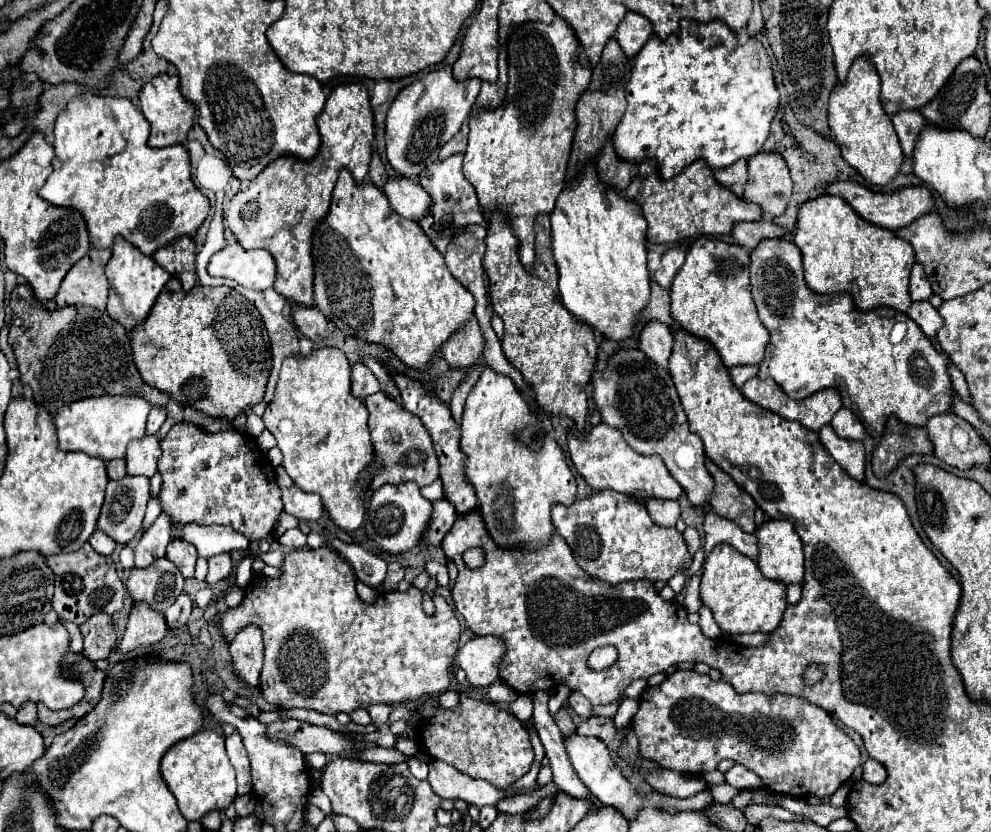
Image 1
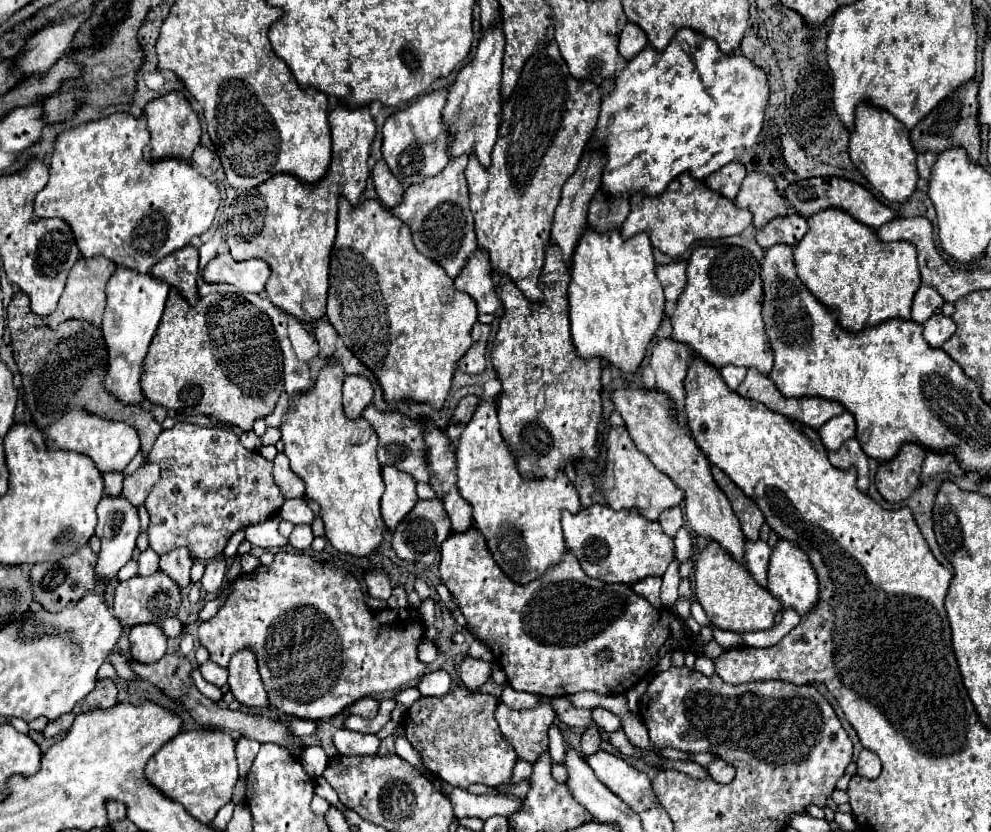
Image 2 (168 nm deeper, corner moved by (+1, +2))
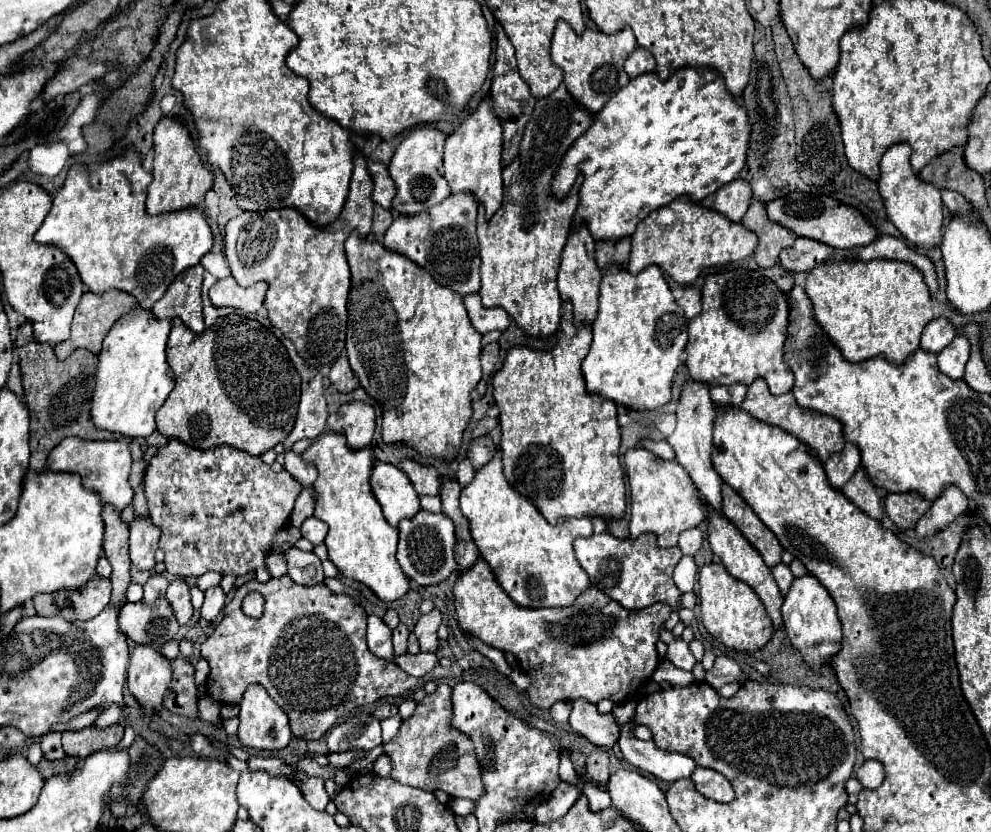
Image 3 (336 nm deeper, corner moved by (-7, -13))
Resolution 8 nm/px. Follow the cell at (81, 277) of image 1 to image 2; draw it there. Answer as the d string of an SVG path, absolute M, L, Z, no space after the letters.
M82 256L74 264L74 268L70 270L70 274L68 274L68 282L66 282L64 294L60 296L58 308L50 316L44 316L44 322L50 328L56 328L60 322L64 322L68 318L76 318L76 320L86 320L86 322L90 322L94 326L100 326L102 314L104 314L104 304L106 304L104 288L106 288L108 278L112 276L114 268L116 266L112 264L112 260L106 260L106 256L94 256L94 258L84 258Z

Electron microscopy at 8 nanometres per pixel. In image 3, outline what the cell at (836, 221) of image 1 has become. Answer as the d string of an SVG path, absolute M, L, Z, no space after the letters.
M844 261L834 265L818 265L806 277L806 295L812 301L814 321L840 349L846 361L866 361L872 357L886 357L888 361L902 365L918 347L924 327L934 319L930 291L910 263L902 261Z

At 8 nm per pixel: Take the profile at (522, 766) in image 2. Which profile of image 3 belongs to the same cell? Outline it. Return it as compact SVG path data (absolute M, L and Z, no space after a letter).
M452 799L450 801L450 809L456 815L468 815L474 809L474 803L472 801L466 801L466 799Z

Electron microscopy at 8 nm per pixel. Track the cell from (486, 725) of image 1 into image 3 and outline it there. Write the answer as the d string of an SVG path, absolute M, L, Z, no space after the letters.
M440 683L434 693L426 695L418 703L412 717L402 721L396 737L384 743L384 753L392 759L390 777L402 785L418 787L424 791L444 791L454 799L478 799L482 795L482 777L480 763L474 755L474 745L470 739L450 727L452 717L452 689L446 683Z

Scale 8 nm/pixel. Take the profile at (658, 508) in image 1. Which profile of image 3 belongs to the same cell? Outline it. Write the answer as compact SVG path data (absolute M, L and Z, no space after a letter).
M686 529L682 535L680 535L680 541L678 541L678 547L682 551L682 555L696 555L696 551L704 545L704 539L706 539L706 533L702 529Z

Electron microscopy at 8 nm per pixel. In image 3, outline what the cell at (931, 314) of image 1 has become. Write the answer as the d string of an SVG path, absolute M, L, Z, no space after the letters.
M956 335L956 339L938 353L938 367L950 379L962 379L968 357L970 357L968 339L964 335Z

